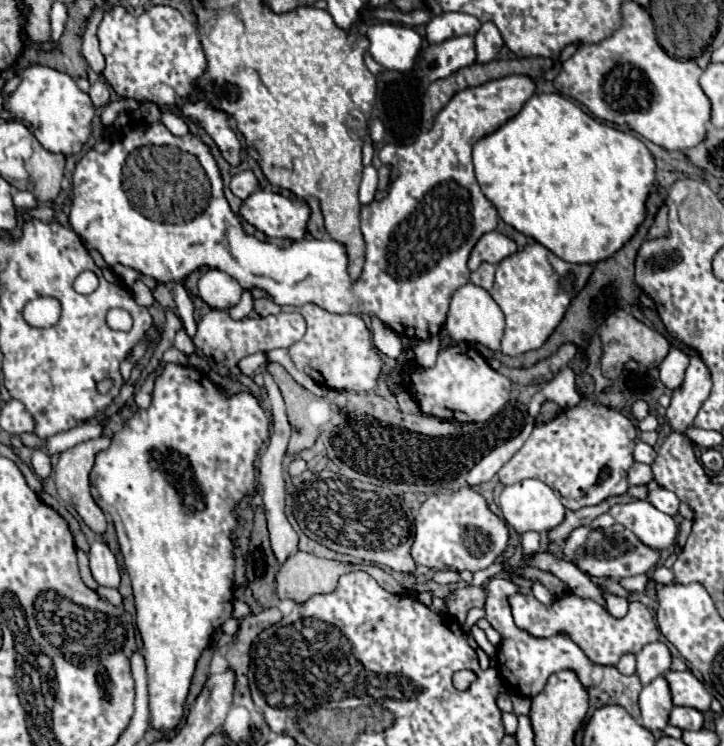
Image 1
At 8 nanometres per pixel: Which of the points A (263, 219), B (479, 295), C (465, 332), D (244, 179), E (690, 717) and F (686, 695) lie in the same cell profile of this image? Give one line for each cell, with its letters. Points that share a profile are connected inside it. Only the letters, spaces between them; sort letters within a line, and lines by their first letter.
A
B C
D
E
F

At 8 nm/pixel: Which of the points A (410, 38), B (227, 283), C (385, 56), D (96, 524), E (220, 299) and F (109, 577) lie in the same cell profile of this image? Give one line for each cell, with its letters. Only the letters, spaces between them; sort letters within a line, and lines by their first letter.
A C
B E
D
F

